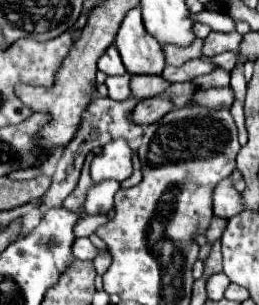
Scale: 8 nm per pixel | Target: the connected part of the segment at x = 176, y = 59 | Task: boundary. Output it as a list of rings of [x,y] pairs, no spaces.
[[[194,39],[192,45],[186,45],[186,47],[166,45],[166,47],[164,47],[166,63],[168,63],[168,65],[174,65],[174,67],[180,67],[180,65],[184,65],[184,63],[190,61],[190,59],[202,57],[202,43],[204,43],[204,39]]]

